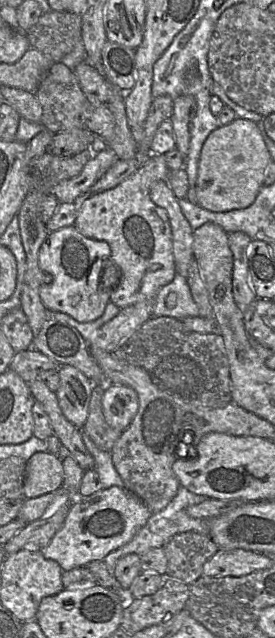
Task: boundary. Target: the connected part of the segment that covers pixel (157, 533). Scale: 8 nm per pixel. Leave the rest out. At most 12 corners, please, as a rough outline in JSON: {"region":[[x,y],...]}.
{"region":[[180,486],[170,503],[103,561],[111,575],[119,558],[163,547],[174,535],[209,535],[209,520],[189,516],[207,500]]}

